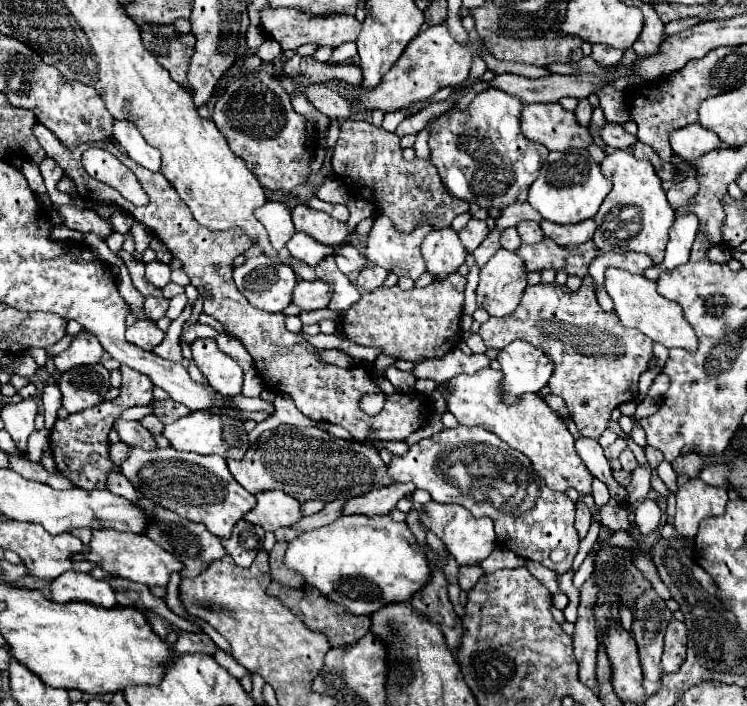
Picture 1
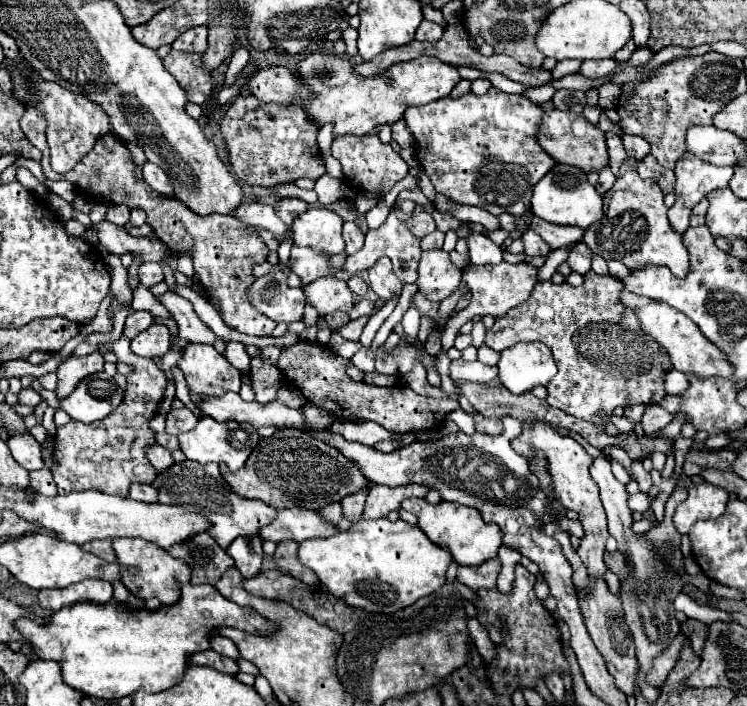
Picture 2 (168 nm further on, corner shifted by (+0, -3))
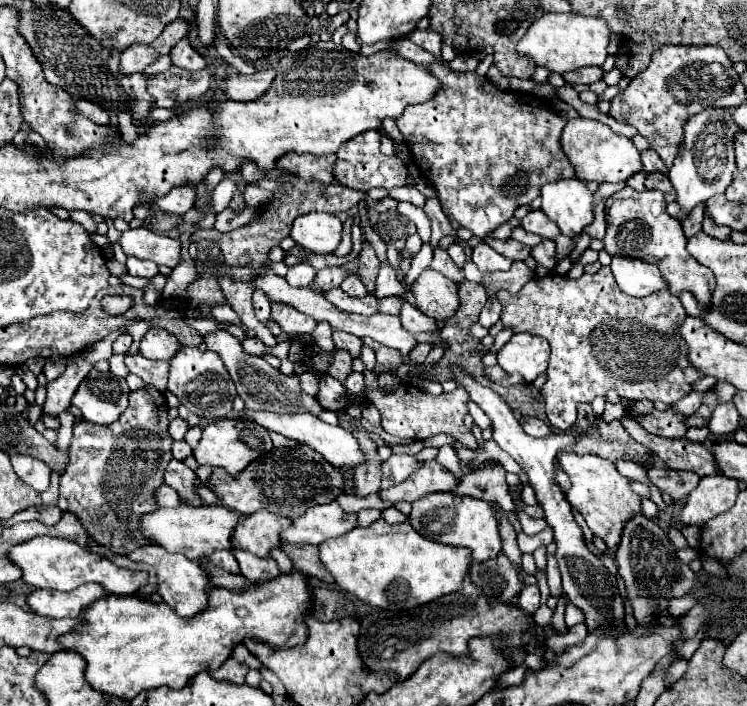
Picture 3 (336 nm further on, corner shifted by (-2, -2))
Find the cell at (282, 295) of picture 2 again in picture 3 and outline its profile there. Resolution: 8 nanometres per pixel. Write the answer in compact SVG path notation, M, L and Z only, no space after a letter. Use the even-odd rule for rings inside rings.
M271 304L271 318L281 326L283 332L289 332L289 334L311 334L317 326L313 318L307 318L301 312L279 304Z

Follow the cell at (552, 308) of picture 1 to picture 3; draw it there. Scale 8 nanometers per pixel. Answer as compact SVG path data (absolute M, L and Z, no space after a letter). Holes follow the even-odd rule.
M603 266L597 274L583 274L577 280L557 274L533 278L527 282L527 286L523 286L523 290L519 290L519 294L507 294L507 290L499 290L497 298L503 306L501 320L505 326L513 328L515 334L529 332L549 340L551 344L547 382L541 388L541 394L545 398L547 418L555 428L571 428L577 420L577 404L605 396L607 390L615 390L627 400L647 398L651 402L661 400L671 404L693 392L693 384L705 376L701 370L691 366L687 358L687 344L677 332L677 326L687 318L681 300L673 294L667 294L667 290L653 292L645 298L629 296L619 290L609 266Z

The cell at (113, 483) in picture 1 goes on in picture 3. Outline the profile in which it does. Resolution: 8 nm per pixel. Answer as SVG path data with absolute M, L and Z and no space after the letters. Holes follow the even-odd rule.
M163 484L163 486L157 490L155 498L157 498L157 504L159 504L159 506L165 506L165 508L177 508L177 506L181 504L177 492L175 492L171 486L167 486L167 484Z

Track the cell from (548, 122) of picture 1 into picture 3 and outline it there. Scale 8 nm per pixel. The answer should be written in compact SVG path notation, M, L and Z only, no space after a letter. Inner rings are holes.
M585 118L569 120L563 130L561 144L577 172L577 178L583 182L591 182L591 180L595 180L595 182L625 182L643 168L641 154L635 148L635 144L625 136L617 136L609 126L605 126L597 120L585 120Z

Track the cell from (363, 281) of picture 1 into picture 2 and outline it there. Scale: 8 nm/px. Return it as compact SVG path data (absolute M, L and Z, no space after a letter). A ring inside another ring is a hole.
M353 275L349 281L347 281L347 285L349 285L349 289L355 293L355 295L359 295L359 297L365 297L365 293L367 293L367 283L361 279L361 277L357 277L357 275Z

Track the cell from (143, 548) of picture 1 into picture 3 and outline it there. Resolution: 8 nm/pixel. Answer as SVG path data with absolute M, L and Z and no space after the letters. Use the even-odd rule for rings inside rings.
M145 546L139 550L133 550L129 554L133 562L145 562L151 564L157 570L157 592L163 596L163 602L169 604L179 616L183 618L193 618L195 614L203 612L207 608L207 594L209 594L209 578L201 570L197 562L191 562L183 558L181 554L171 554L163 550L163 546Z

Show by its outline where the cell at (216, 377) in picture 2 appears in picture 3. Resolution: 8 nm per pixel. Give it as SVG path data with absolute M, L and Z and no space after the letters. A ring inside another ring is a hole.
M181 348L171 360L169 360L169 382L167 390L173 392L179 402L189 408L199 418L219 420L227 418L233 410L233 400L237 396L235 384L231 382L231 376L227 374L227 368L223 366L219 354L207 350L201 352L199 348Z

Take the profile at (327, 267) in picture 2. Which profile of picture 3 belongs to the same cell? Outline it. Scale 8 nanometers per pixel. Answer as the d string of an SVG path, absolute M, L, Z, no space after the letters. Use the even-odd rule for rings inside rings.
M297 264L291 266L285 274L285 280L291 286L309 286L315 278L315 268L311 268L311 264Z

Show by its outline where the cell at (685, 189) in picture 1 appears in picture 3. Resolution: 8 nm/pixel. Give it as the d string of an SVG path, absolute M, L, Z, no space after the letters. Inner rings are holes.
M699 204L699 206L695 206L695 208L691 210L691 214L681 222L685 236L691 238L691 236L699 234L699 232L701 232L701 222L703 222L703 206Z

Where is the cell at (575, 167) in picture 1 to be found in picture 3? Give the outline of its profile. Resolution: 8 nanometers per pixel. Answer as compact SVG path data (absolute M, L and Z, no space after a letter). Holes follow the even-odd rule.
M577 178L559 180L559 182L551 182L551 184L543 186L541 200L543 200L541 210L559 226L561 234L565 234L569 238L579 236L583 232L583 228L593 222L593 194L587 190L587 184Z

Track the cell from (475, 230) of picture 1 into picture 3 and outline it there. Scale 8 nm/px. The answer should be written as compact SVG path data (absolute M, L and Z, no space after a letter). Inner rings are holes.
M477 244L473 248L473 262L479 268L479 272L487 274L487 272L497 272L497 270L509 270L511 268L511 260L497 254L493 248L489 248L487 244Z

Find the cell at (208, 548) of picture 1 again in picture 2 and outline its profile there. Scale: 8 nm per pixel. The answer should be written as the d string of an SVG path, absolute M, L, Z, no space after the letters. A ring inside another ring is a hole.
M197 533L173 547L169 555L181 559L193 569L191 583L217 583L217 579L233 567L233 559L207 533Z

